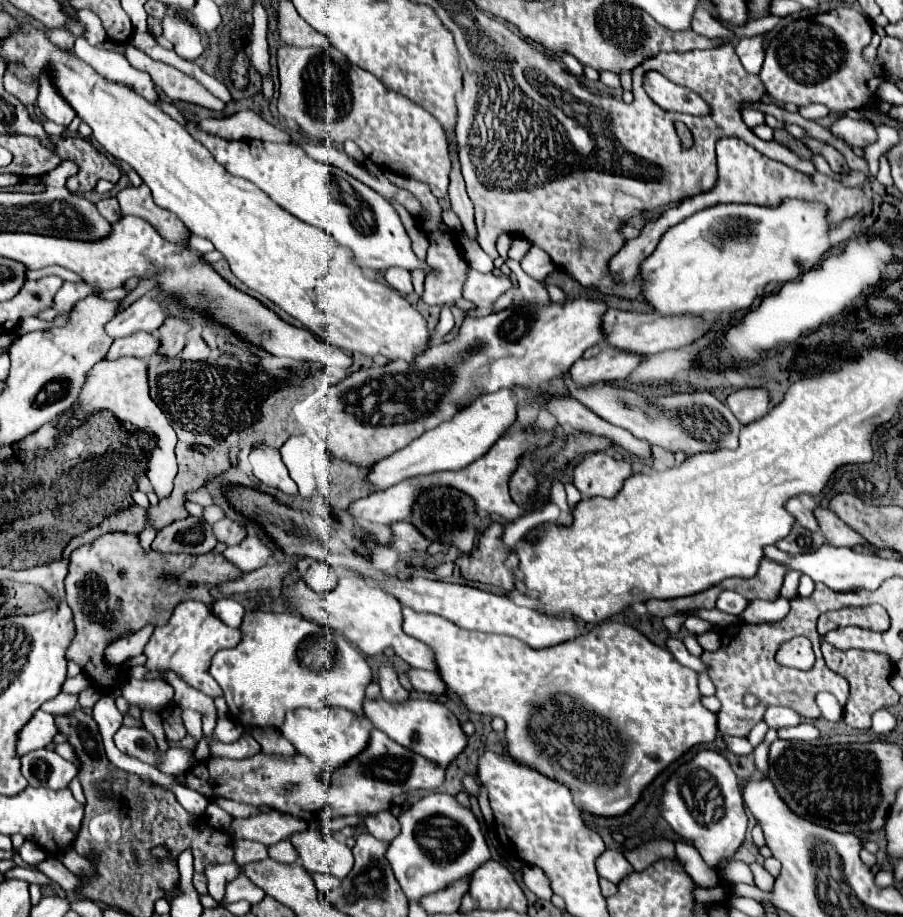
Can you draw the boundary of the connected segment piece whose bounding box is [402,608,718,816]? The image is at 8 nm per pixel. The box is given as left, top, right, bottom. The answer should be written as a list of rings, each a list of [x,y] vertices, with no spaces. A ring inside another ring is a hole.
[[[402,608],[404,614],[404,632],[414,636],[416,640],[422,640],[426,646],[430,646],[434,650],[436,656],[436,666],[440,668],[440,678],[444,680],[444,684],[448,686],[448,690],[452,690],[470,712],[476,714],[486,714],[486,716],[500,716],[506,722],[506,740],[508,740],[508,752],[514,760],[528,764],[532,768],[536,768],[538,772],[542,772],[548,778],[554,778],[562,784],[566,784],[574,796],[574,804],[580,810],[586,810],[590,814],[596,816],[620,816],[624,814],[638,798],[640,792],[666,768],[670,766],[674,760],[678,760],[688,748],[696,746],[696,744],[704,744],[704,742],[714,742],[716,740],[716,714],[712,714],[708,708],[702,706],[700,702],[700,692],[698,692],[698,684],[696,678],[698,674],[686,666],[682,666],[670,650],[656,646],[654,642],[650,642],[642,632],[638,632],[636,628],[628,626],[628,624],[620,624],[620,622],[612,622],[612,620],[604,620],[600,624],[596,624],[588,634],[582,634],[574,640],[566,640],[558,646],[550,646],[544,650],[534,650],[528,644],[522,644],[518,638],[510,638],[510,636],[498,636],[498,634],[482,634],[482,632],[470,632],[470,630],[462,630],[456,624],[452,624],[450,620],[436,616],[436,614],[426,614],[426,612],[414,612],[410,608]]]

